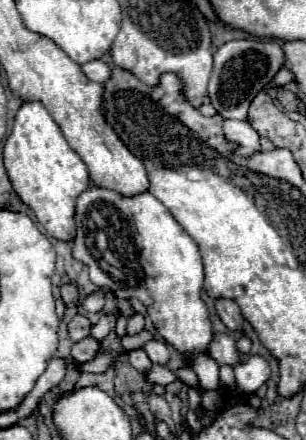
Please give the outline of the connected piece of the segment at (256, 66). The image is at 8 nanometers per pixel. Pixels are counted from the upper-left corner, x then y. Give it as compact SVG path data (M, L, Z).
M234 40L222 44L214 54L214 70L210 76L208 96L222 118L246 120L248 106L256 92L268 88L276 72L284 66L284 50L278 40Z

